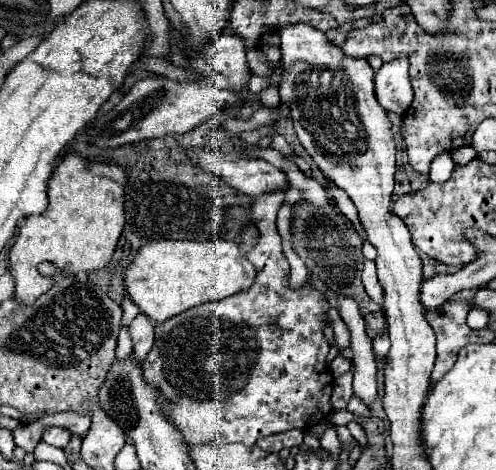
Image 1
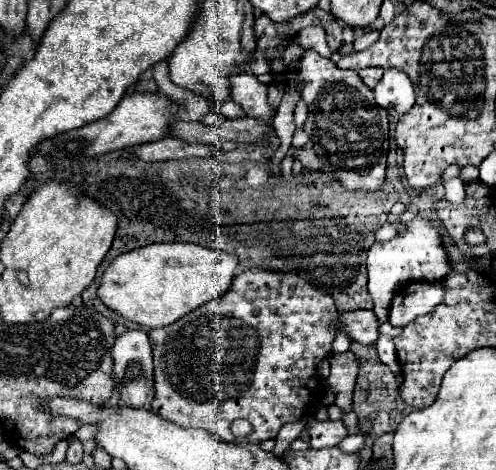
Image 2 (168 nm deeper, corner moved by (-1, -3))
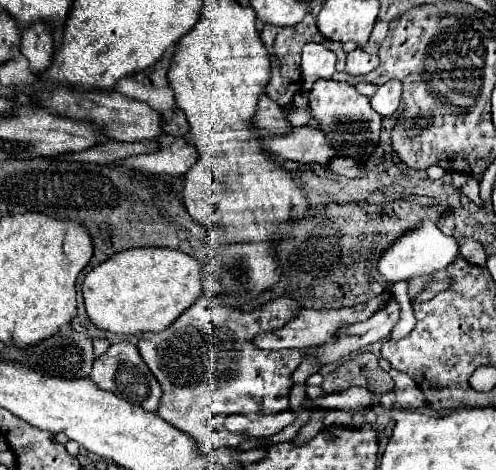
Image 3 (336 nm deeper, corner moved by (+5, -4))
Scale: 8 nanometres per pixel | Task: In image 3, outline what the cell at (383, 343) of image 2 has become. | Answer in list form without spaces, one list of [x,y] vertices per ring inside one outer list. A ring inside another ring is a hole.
[[[424,220],[416,230],[406,232],[400,240],[396,240],[378,260],[380,274],[392,284],[398,280],[408,280],[416,274],[434,274],[438,270],[444,270],[454,258],[458,256],[458,244],[452,236],[446,236],[438,230],[438,226],[432,220]]]

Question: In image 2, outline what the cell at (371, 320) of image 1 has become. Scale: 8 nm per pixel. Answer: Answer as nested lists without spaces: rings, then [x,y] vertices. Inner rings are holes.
[[[374,311],[342,313],[338,317],[338,327],[344,327],[350,339],[362,345],[374,345],[378,339],[378,317],[374,315]]]

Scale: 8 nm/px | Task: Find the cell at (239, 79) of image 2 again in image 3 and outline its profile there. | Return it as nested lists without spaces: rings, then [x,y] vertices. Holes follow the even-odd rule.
[[[266,94],[260,98],[258,102],[258,112],[254,118],[254,124],[268,136],[284,136],[288,132],[292,132],[292,124],[286,120],[284,110],[270,100]]]

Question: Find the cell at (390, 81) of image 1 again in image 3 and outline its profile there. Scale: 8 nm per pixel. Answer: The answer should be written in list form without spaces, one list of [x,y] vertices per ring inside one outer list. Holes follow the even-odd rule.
[[[386,82],[370,98],[370,104],[380,116],[386,118],[386,116],[392,116],[400,108],[400,96],[402,96],[402,84],[400,82]]]

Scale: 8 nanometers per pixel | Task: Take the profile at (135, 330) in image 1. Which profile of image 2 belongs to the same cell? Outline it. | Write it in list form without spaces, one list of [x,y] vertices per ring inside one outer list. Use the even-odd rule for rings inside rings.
[[[128,329],[120,337],[116,337],[116,343],[112,347],[112,357],[114,357],[114,373],[122,389],[122,403],[134,409],[150,409],[154,397],[154,379],[152,379],[154,367],[152,367],[152,349],[148,333],[144,329]]]

